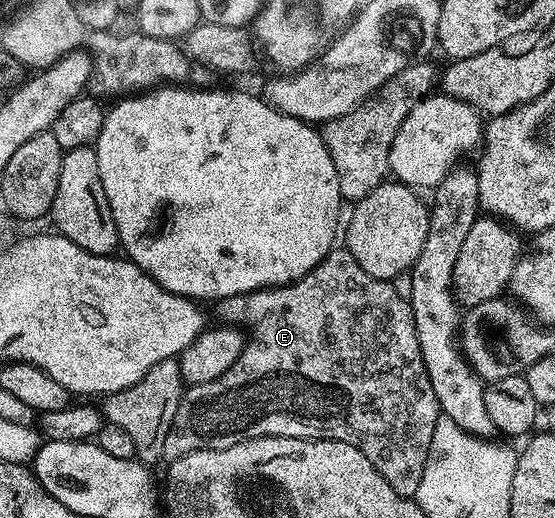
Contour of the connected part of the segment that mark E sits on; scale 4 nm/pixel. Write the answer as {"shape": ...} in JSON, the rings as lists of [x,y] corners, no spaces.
{"shape":[[[332,249],[302,279],[288,283],[285,287],[268,287],[265,291],[249,291],[236,297],[224,297],[213,304],[214,315],[219,324],[241,329],[248,338],[242,344],[242,352],[237,361],[216,381],[207,384],[196,384],[182,396],[182,403],[176,409],[173,425],[168,429],[168,437],[164,437],[162,459],[173,461],[193,451],[204,449],[228,449],[228,445],[236,445],[245,439],[260,437],[288,437],[289,439],[335,439],[348,441],[348,445],[356,445],[368,461],[401,495],[417,496],[420,489],[420,477],[424,477],[424,465],[428,461],[428,449],[432,445],[432,429],[436,429],[439,417],[436,393],[432,393],[432,381],[424,369],[424,357],[420,357],[420,341],[416,341],[416,325],[412,321],[410,300],[400,297],[390,281],[372,277],[372,273],[364,273],[360,269],[356,257],[345,249]]]}

